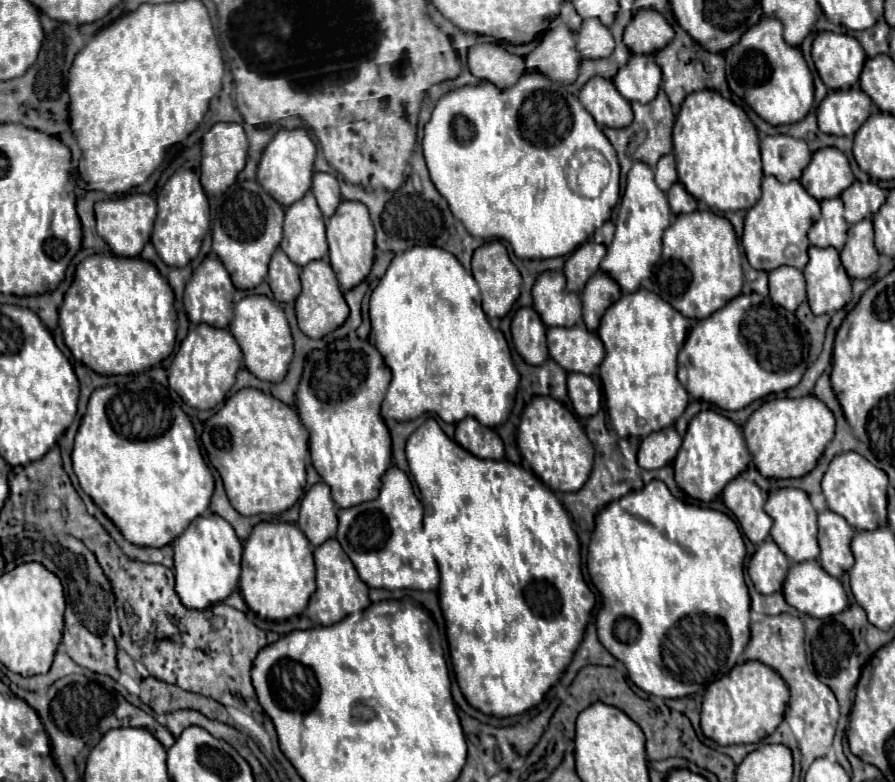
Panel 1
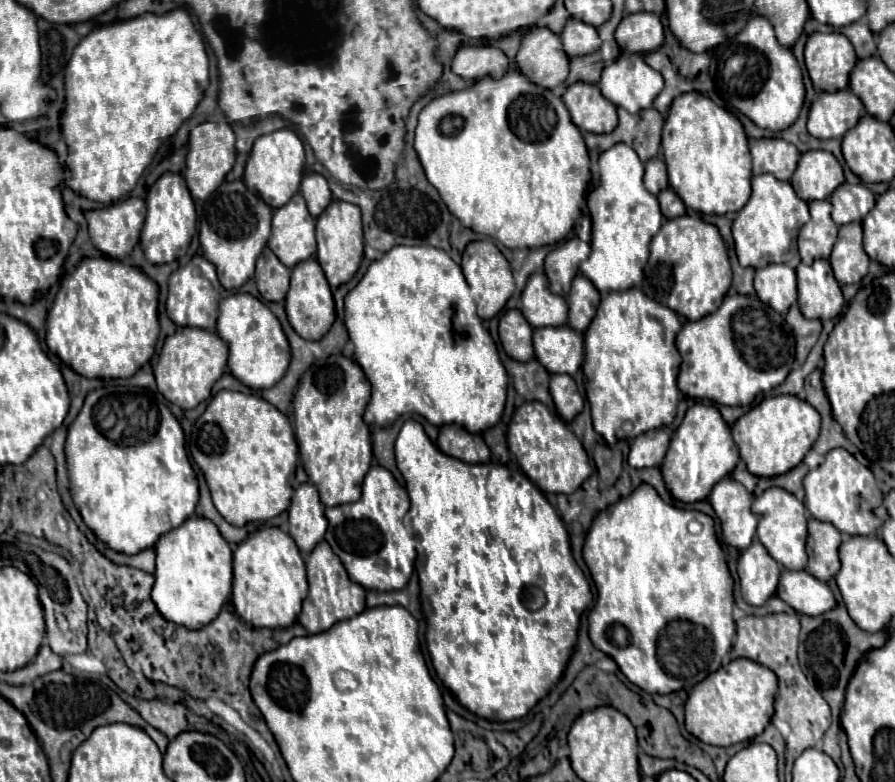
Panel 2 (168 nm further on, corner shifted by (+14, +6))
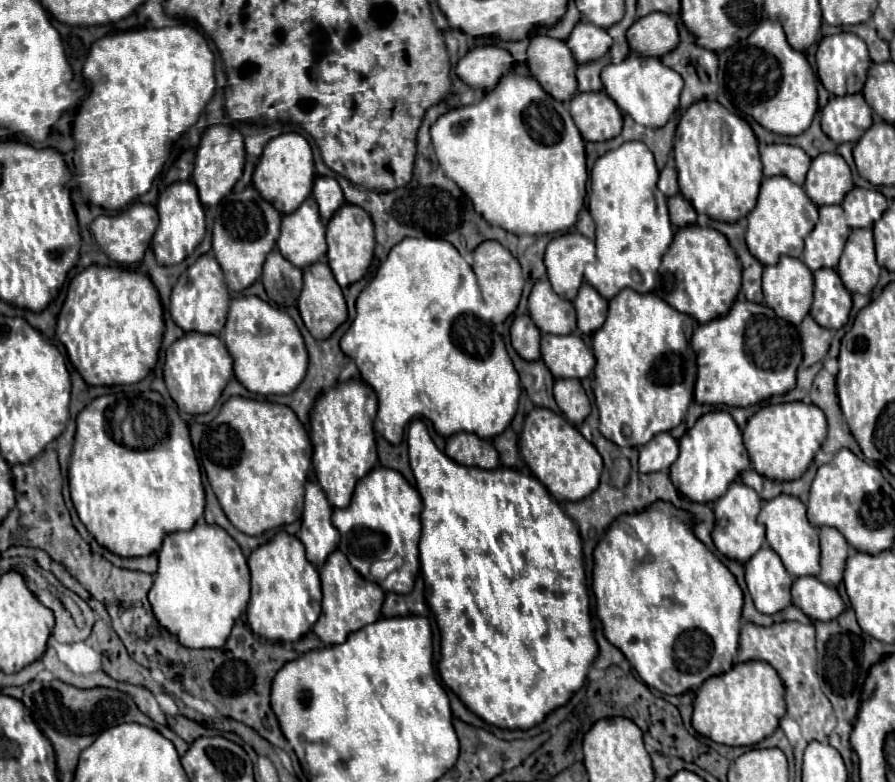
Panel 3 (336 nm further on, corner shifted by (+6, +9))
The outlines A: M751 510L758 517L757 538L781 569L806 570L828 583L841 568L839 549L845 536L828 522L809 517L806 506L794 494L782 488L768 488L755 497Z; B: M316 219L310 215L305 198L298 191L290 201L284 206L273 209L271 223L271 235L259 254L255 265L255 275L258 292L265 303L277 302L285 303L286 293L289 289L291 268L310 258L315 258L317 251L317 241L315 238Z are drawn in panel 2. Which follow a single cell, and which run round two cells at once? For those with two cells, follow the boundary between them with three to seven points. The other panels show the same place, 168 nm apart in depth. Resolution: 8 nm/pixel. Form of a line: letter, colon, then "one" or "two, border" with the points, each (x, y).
A: two, border (809, 517), (806, 523), (805, 549), (807, 562), (805, 569)
B: two, border (267, 247), (278, 258), (290, 269)

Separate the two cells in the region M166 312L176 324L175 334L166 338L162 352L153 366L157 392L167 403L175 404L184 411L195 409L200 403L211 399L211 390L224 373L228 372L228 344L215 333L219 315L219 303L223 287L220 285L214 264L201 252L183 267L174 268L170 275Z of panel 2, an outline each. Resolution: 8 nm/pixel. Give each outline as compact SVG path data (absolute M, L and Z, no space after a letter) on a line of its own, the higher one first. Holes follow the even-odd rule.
M201 252L189 260L183 267L174 268L170 275L166 312L177 328L194 327L215 331L219 315L219 303L222 299L223 287L220 285L214 264Z
M177 328L175 334L168 336L162 352L153 366L157 382L157 392L167 403L175 404L184 411L195 409L200 403L211 399L211 390L224 373L228 372L228 344L219 338L215 331L202 328Z

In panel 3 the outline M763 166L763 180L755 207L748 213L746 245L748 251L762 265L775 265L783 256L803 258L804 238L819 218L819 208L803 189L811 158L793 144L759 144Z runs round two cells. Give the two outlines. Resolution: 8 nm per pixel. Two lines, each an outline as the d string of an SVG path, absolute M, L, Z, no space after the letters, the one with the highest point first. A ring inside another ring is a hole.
M759 144L763 176L783 175L790 181L803 186L811 158L805 151L793 144Z
M783 175L764 177L755 207L748 213L746 245L748 251L762 265L775 265L783 256L803 258L804 238L819 218L819 208L806 194L803 186Z

